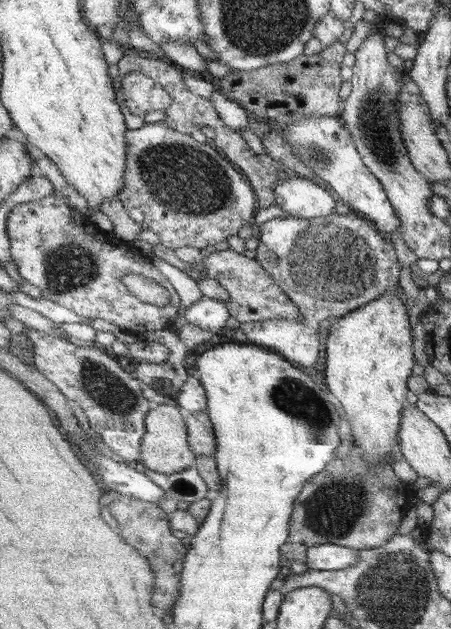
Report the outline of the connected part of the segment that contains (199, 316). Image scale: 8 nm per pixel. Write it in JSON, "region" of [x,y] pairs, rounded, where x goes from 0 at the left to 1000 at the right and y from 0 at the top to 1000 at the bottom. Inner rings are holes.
{"region":[[[450,471],[441,480],[419,488],[408,499],[417,514],[477,531],[501,518],[512,501],[506,483],[459,471]]]}

